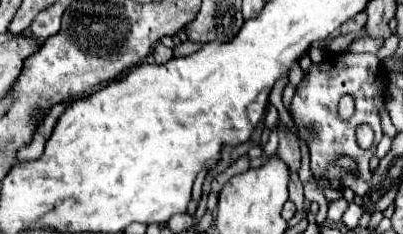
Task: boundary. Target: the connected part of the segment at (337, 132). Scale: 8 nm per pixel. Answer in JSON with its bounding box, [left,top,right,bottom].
[291,53,387,197]

